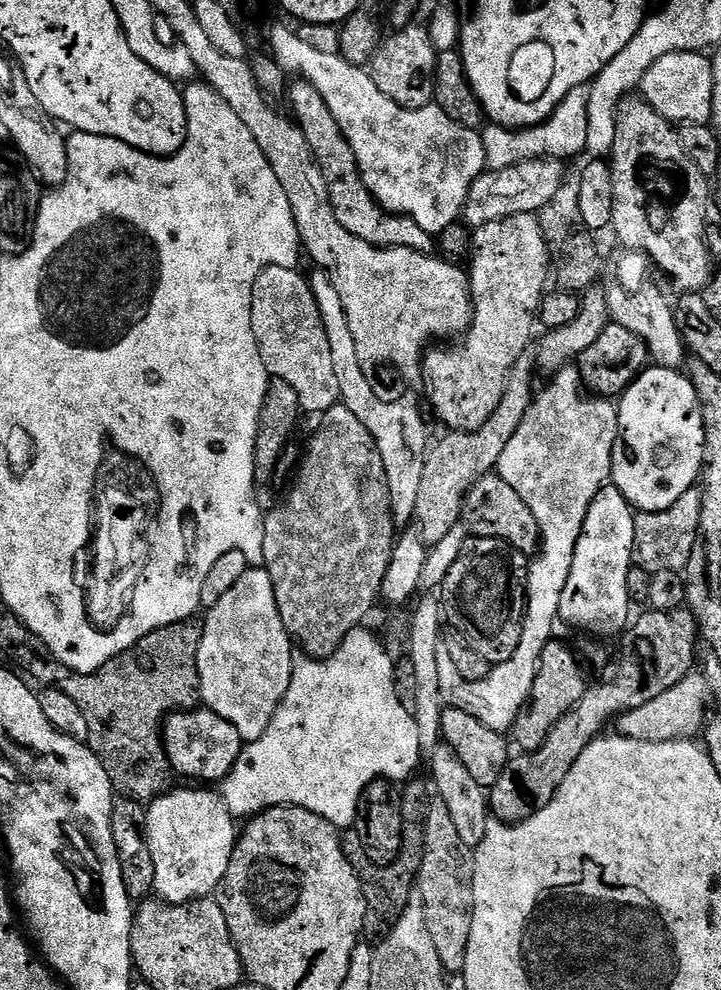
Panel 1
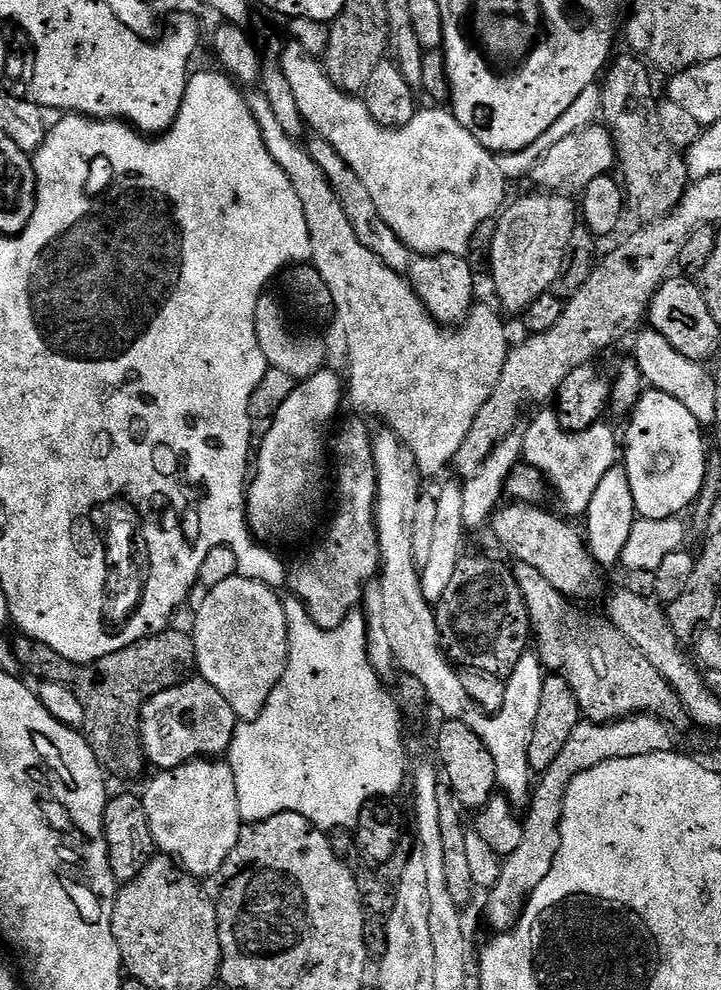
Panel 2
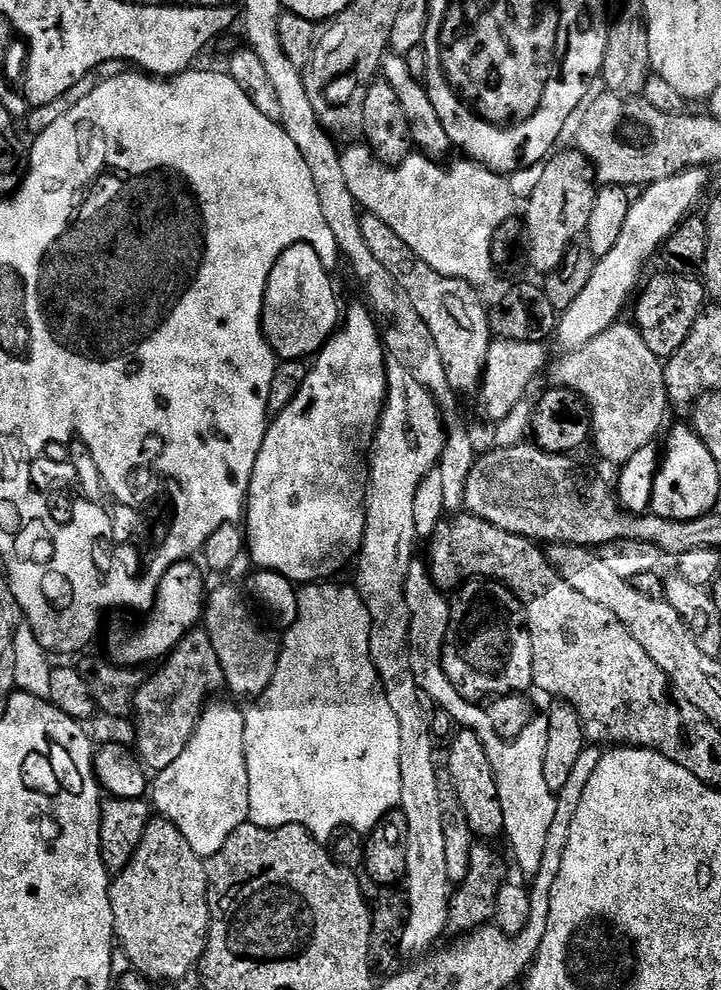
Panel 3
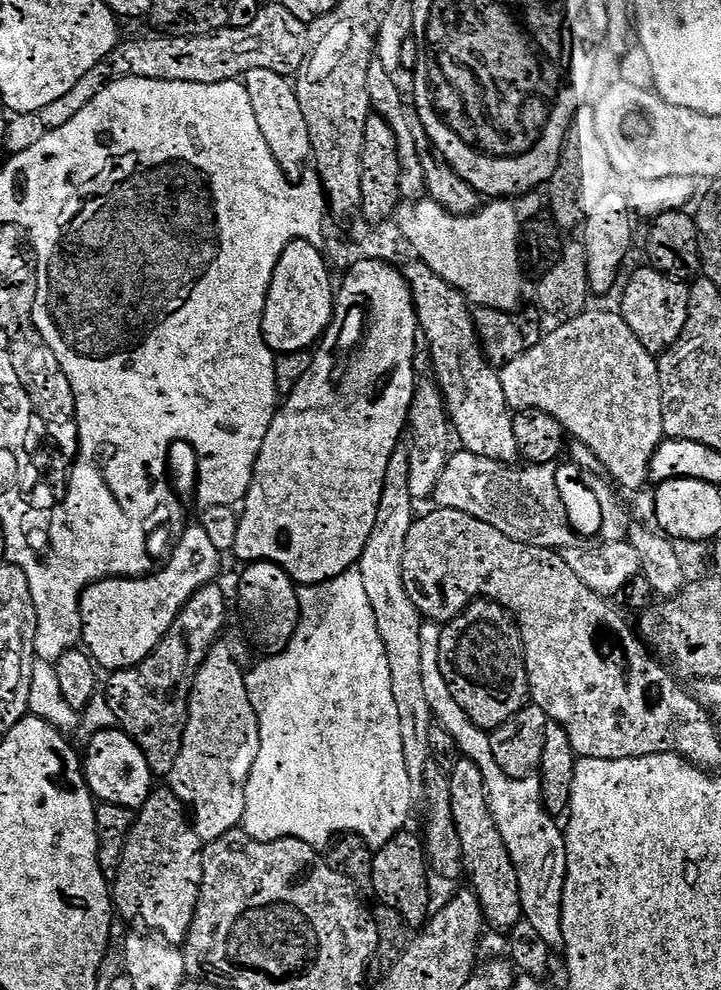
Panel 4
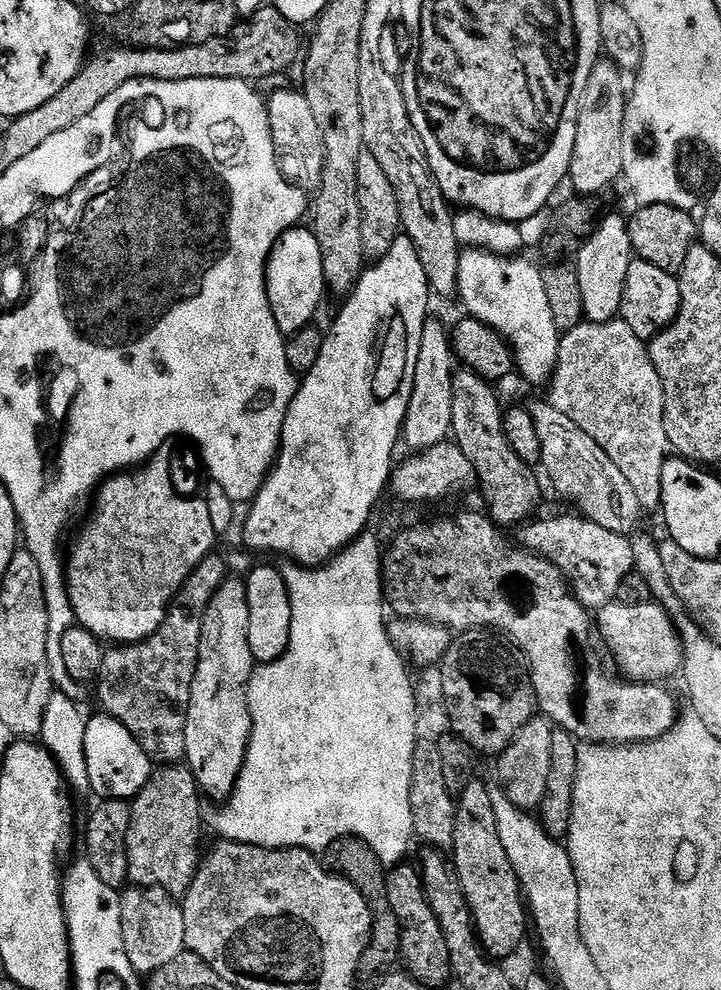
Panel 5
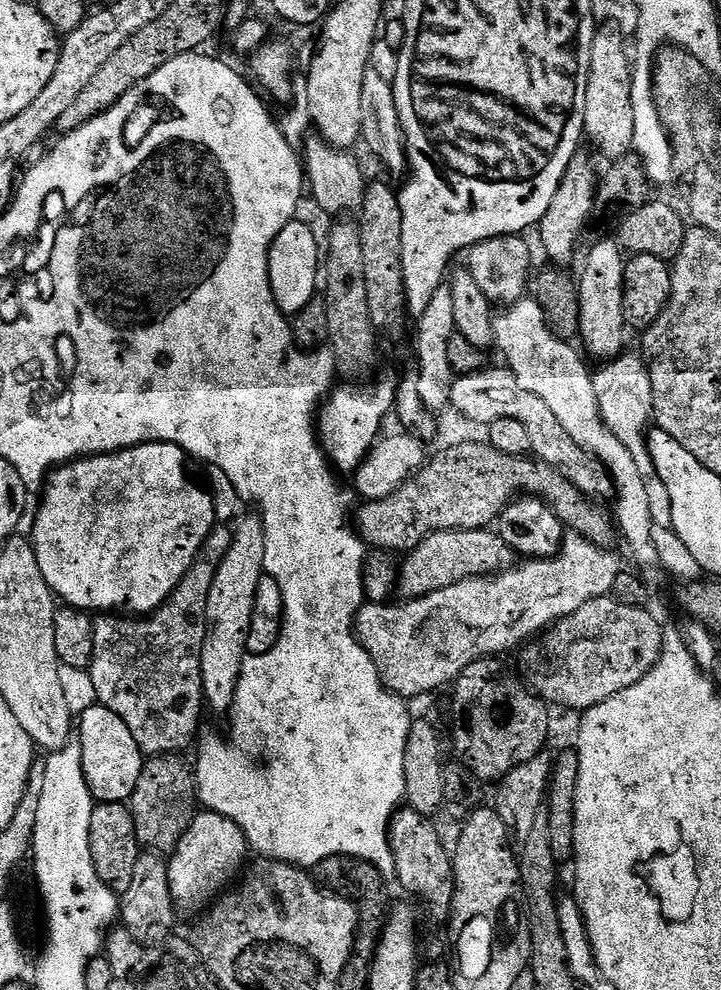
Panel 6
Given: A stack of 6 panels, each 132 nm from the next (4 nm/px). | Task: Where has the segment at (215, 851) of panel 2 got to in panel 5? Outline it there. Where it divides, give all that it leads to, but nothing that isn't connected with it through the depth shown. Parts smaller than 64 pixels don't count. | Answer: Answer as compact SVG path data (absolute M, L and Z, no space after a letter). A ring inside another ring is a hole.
M229 578L222 582L222 586L218 586L218 594L214 594L214 598L210 598L210 606L206 606L206 618L202 622L202 638L200 639L200 649L198 650L198 666L194 674L194 682L190 690L190 706L188 707L188 717L186 718L186 750L184 751L184 760L186 767L194 774L196 784L200 788L201 793L205 797L208 796L212 802L224 802L232 795L232 791L236 789L236 779L240 776L240 771L244 765L244 759L248 753L248 743L252 737L252 715L250 714L250 706L248 705L248 683L252 677L252 669L254 661L250 654L250 602L248 601L248 591L244 585L244 580L238 578Z

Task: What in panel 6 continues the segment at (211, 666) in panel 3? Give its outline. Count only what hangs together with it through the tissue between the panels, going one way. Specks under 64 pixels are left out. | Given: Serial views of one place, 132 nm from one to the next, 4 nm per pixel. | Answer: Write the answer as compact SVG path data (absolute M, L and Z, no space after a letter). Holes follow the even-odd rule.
M228 526L212 529L198 559L157 612L143 618L100 614L92 621L94 658L90 675L95 699L124 719L145 757L183 753L183 748L197 739L200 715L206 712L200 673L202 646L208 633L206 606L216 568L222 566L222 558L230 550L232 534Z

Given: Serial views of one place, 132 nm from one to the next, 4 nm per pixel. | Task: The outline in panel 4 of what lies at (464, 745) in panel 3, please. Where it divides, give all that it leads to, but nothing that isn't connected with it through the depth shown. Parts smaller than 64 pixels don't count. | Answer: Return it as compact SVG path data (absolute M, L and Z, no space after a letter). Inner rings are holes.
M467 758L458 760L457 764L450 768L450 798L458 838L462 842L464 870L467 879L472 879L470 886L480 899L485 921L491 927L493 924L496 928L511 930L521 921L524 914L518 874L506 850L506 842L502 842L500 827L492 817L492 806L488 802L488 787L484 785L482 770L472 760Z

